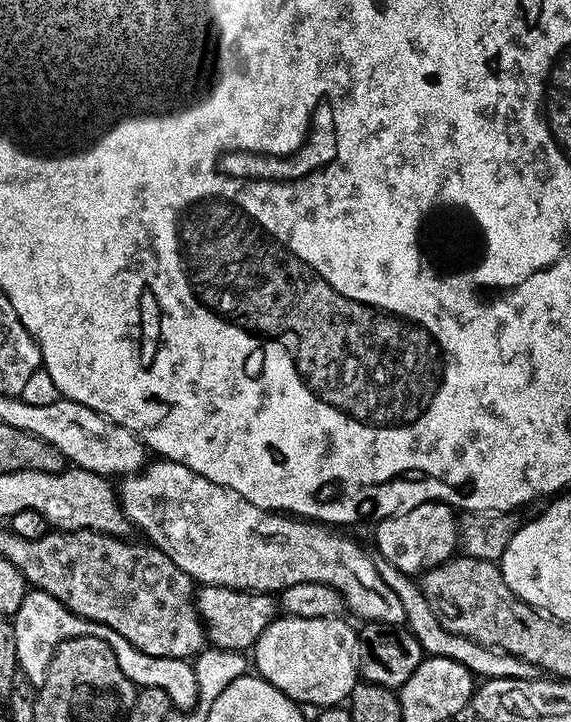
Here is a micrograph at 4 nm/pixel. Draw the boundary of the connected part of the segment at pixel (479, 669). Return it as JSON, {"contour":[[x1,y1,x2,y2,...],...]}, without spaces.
{"contour":[[379,554,373,555,372,561,378,570,378,574,382,574,382,582,386,582,386,586,390,586,390,590,394,590,394,594,398,594,398,602,402,602,402,610,404,611,404,624,408,631,414,634,414,638,418,638,425,654,450,658,454,662,462,662,462,666,466,666,480,678,516,677,526,679,533,675,532,665,518,659,517,656,510,656,491,646,478,644,475,640,466,639,465,636,455,636,450,630,446,630,434,614,430,602,426,602,419,583,411,575,398,570,396,566,391,565,386,558]]}

